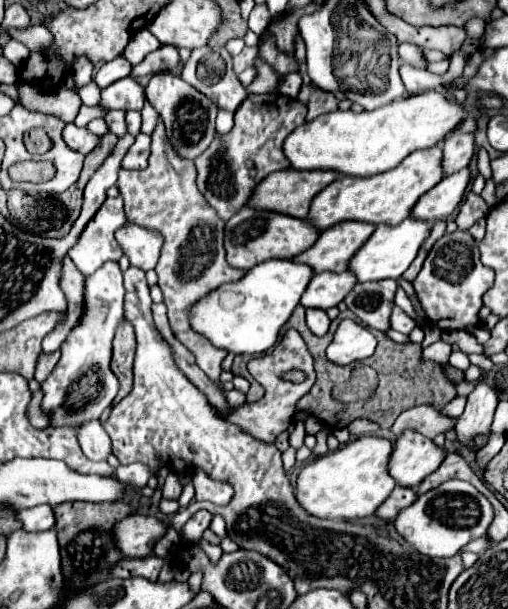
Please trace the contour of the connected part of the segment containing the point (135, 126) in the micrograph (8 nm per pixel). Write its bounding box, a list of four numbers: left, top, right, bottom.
[125,111,141,135]

